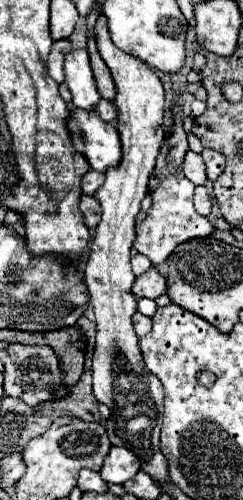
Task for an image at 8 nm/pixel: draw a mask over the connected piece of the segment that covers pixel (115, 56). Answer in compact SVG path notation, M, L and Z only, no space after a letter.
M105 16L97 20L97 48L113 76L117 90L113 104L119 110L117 132L121 138L121 162L105 172L107 178L101 190L97 190L95 194L101 204L101 220L97 224L85 266L85 284L97 318L97 344L93 352L93 394L101 404L109 406L111 410L111 416L105 424L111 444L129 448L141 460L141 470L153 476L157 484L163 484L171 482L167 474L167 460L159 444L163 418L163 386L145 368L137 344L139 338L131 326L131 316L137 312L137 300L131 294L135 276L129 264L131 246L135 240L135 218L141 210L141 200L147 194L147 180L153 172L155 158L165 138L163 86L157 74L145 62L113 46L107 34Z

